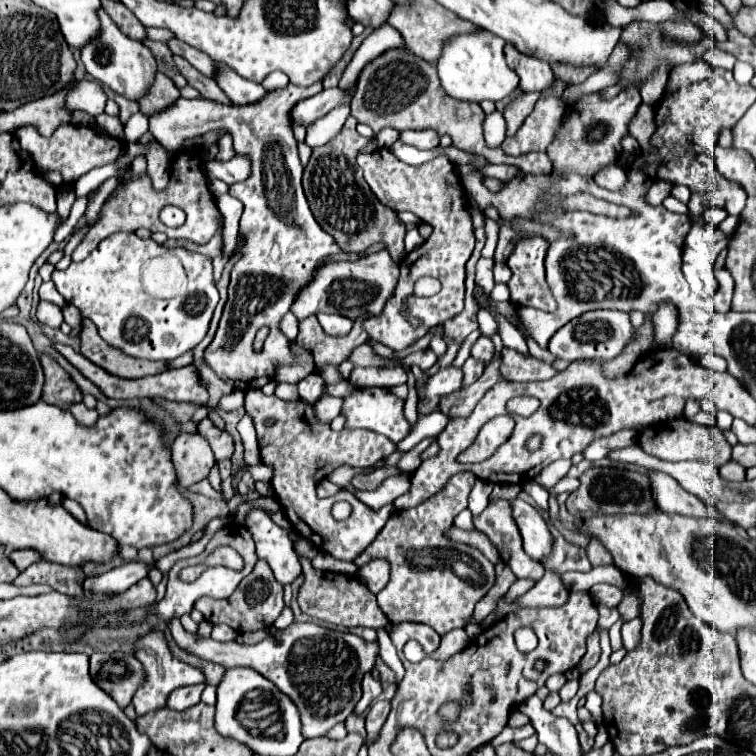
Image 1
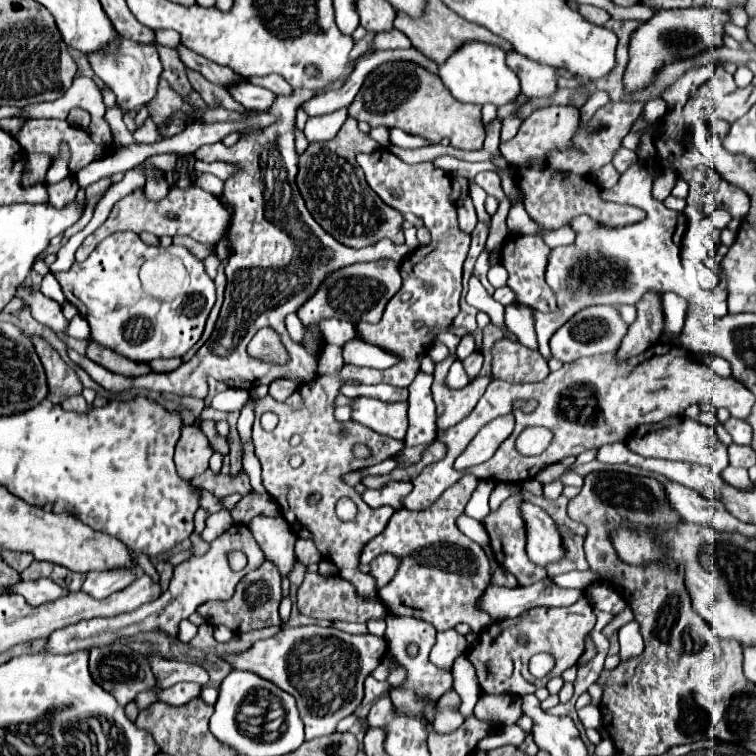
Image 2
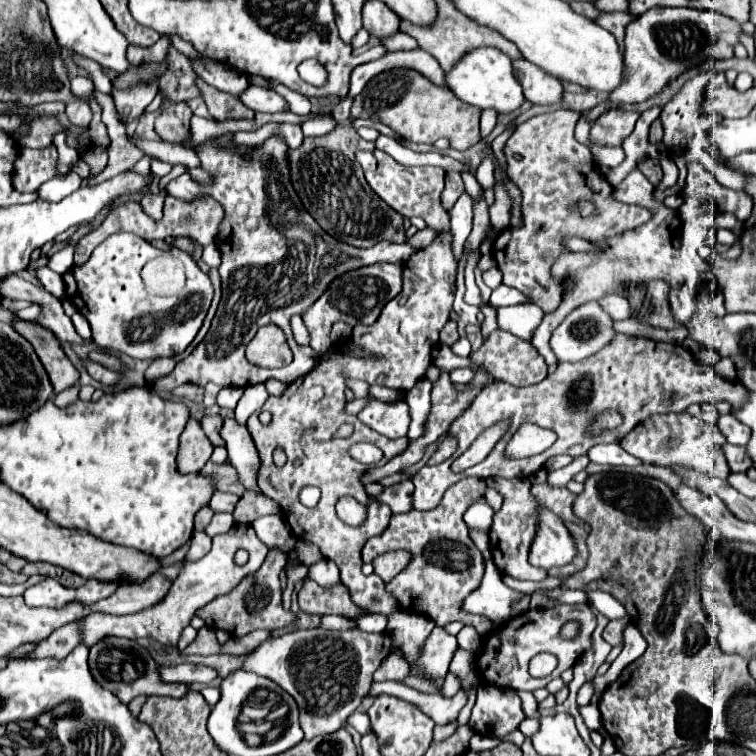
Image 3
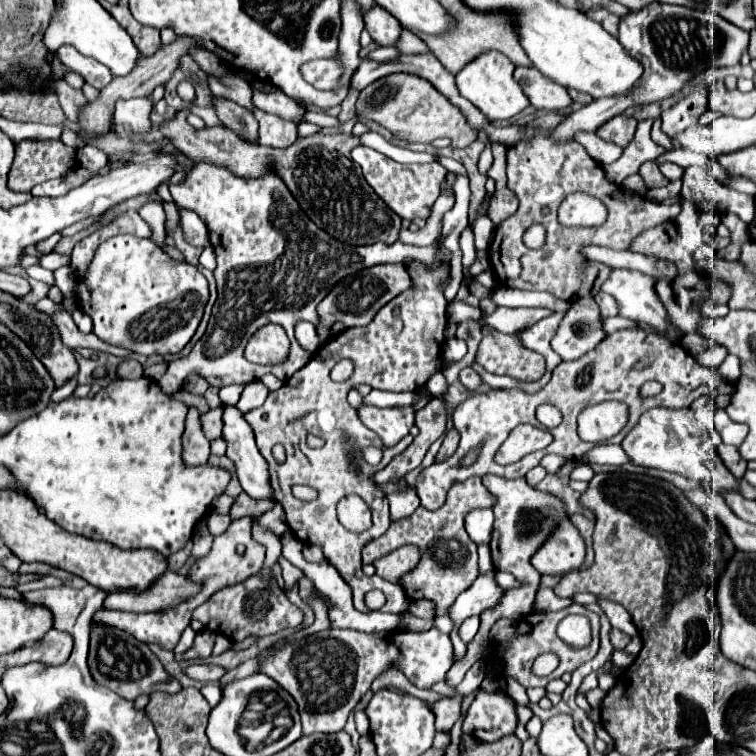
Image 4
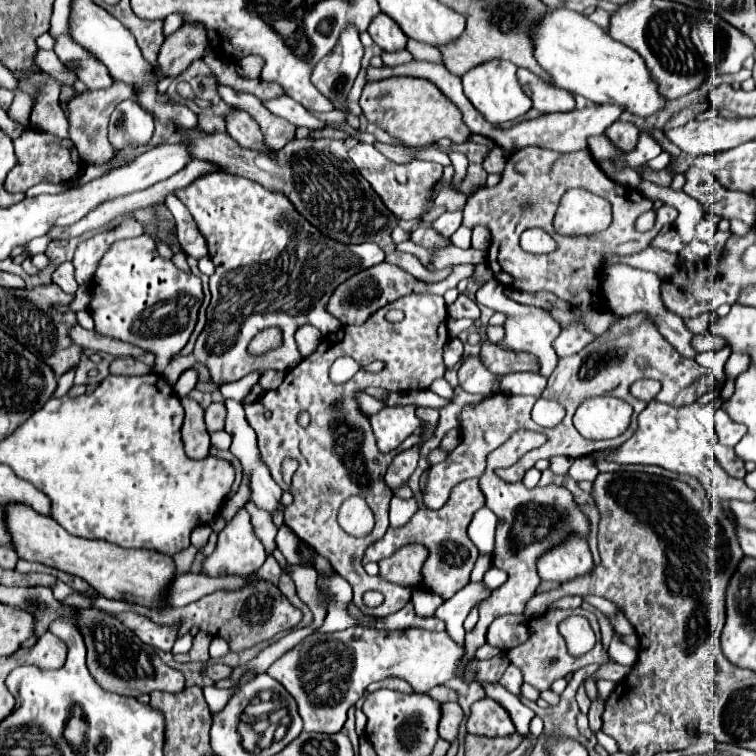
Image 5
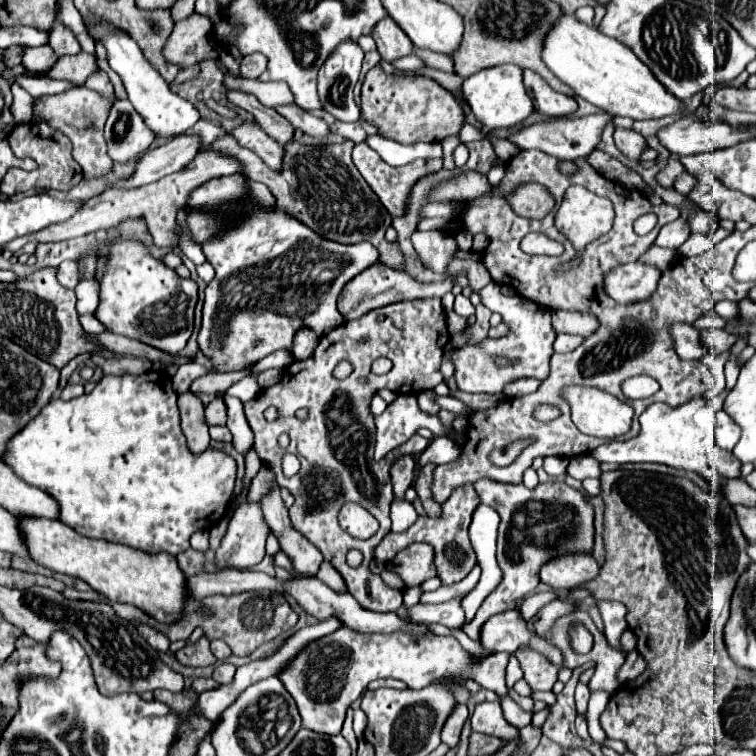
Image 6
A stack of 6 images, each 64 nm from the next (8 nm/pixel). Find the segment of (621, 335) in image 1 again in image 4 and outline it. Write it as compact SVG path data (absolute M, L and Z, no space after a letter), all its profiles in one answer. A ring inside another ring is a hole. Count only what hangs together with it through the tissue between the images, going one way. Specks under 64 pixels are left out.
M580 298L574 304L586 304L586 314L572 310L566 312L556 336L552 338L552 348L558 356L562 356L562 360L580 358L604 338L600 326L600 310L594 298Z

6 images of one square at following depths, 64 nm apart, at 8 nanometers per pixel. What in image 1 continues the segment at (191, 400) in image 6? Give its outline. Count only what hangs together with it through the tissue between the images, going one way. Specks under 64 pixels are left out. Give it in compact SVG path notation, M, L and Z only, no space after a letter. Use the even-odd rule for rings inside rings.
M184 432L176 436L172 444L172 462L180 486L188 488L190 484L208 476L214 464L214 454L208 446L208 440L204 440L204 436L200 436L198 432L194 434Z

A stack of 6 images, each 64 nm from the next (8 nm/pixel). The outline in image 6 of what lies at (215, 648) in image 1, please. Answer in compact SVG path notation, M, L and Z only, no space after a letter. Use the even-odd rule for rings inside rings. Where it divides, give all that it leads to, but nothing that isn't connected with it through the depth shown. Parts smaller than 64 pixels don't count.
M342 626L336 632L312 642L304 652L300 652L300 656L280 674L280 680L286 686L286 690L292 694L292 698L296 700L304 728L308 728L312 732L320 732L320 734L340 734L346 710L350 708L350 704L354 700L358 700L362 696L362 692L366 690L366 686L372 680L396 678L396 680L406 682L408 688L418 690L418 688L428 686L432 680L440 680L442 676L468 676L474 682L478 682L480 686L494 690L498 696L508 696L508 688L504 682L506 664L508 664L508 654L504 654L504 652L492 654L492 656L472 664L470 654L452 636L426 636L426 638L414 640L414 638L404 636L400 632L394 632L394 634L360 634L360 632L352 632L350 628Z

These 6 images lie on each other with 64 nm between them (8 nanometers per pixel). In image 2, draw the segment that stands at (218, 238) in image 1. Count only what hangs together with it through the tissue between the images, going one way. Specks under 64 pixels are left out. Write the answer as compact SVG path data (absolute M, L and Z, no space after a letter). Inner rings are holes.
M174 238L174 244L178 244L178 246L186 246L198 260L204 260L204 258L210 254L210 248L212 248L212 246L198 244L198 242L194 242L192 238Z

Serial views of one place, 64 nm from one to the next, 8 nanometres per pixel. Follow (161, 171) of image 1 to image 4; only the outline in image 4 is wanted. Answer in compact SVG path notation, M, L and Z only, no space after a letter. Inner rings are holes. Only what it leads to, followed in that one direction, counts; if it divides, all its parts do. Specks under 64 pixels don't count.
M148 200L148 202L142 206L140 216L142 216L144 222L150 226L150 230L152 230L152 240L154 240L154 242L166 240L166 232L164 232L166 214L164 214L164 208L162 208L160 202Z

